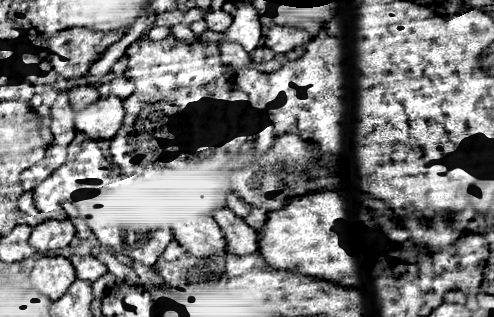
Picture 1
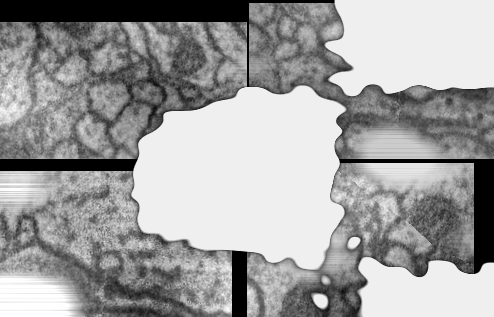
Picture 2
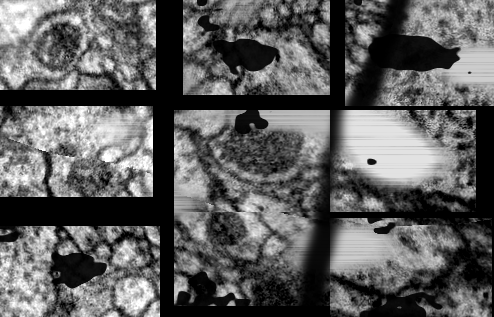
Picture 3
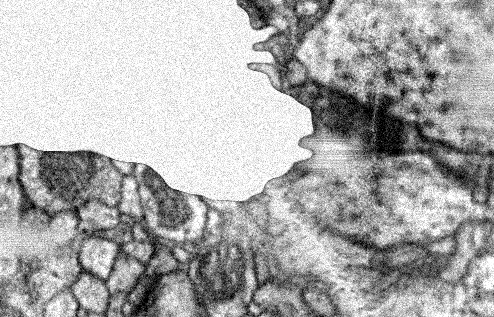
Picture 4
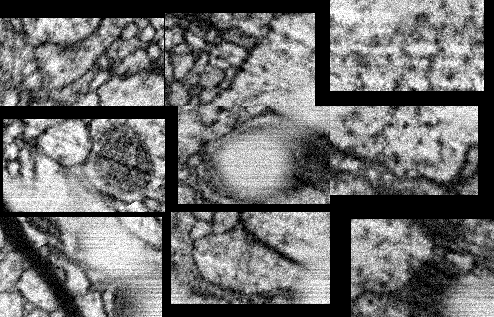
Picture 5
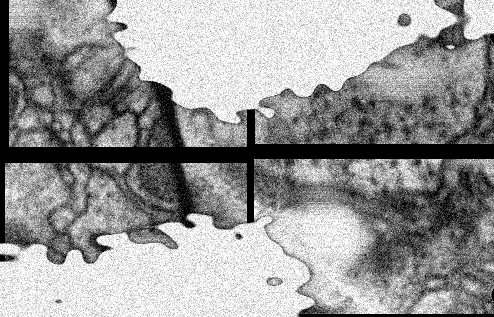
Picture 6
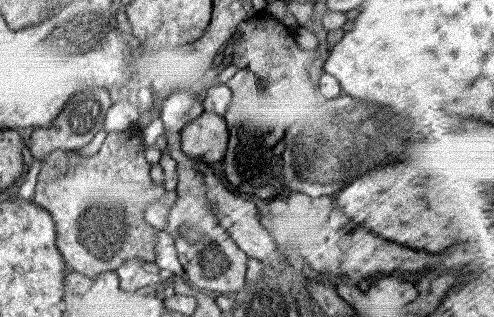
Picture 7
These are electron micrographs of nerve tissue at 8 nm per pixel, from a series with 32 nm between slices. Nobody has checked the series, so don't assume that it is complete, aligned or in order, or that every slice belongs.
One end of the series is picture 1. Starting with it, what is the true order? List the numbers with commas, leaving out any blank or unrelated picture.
1, 6, 3, 2, 5, 7, 4

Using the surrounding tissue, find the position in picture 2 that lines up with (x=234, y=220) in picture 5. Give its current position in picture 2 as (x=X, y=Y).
(x=314, y=43)

